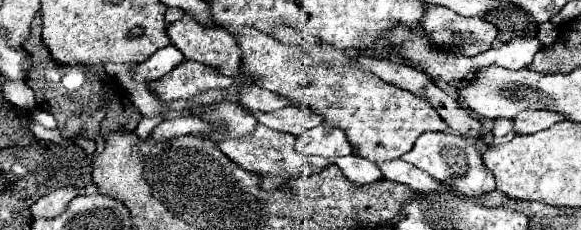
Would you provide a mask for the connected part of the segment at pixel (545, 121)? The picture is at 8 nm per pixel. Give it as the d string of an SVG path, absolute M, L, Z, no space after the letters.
M521 111L513 117L513 133L517 135L531 135L537 131L543 131L559 121L563 121L563 115L551 113L551 111Z

